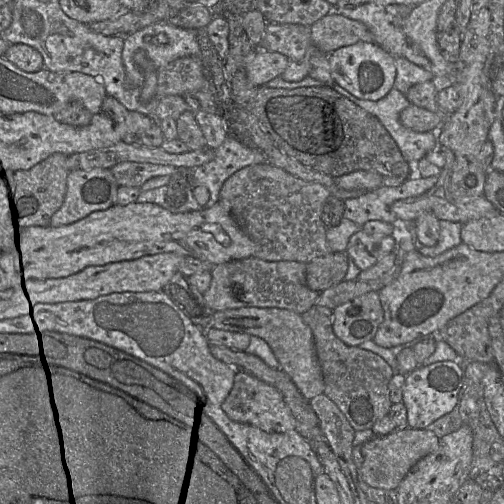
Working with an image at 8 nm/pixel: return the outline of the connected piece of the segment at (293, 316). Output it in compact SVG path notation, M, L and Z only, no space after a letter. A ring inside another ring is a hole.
M258 307L215 311L211 328L246 333L263 339L276 357L279 368L291 378L307 400L324 392L324 380L316 356L313 334L300 314L288 309Z

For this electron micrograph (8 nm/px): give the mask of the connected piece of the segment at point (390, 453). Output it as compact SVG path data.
M407 426L397 428L399 429L390 434L375 436L363 444L361 476L363 481L373 488L396 490L412 465L438 447L439 438L432 431Z

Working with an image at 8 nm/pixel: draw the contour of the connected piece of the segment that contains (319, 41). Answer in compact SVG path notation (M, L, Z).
M334 7L332 10L331 13L329 12L310 26L311 41L319 51L329 54L341 47L350 46L357 42L374 42L373 35L362 22L336 13Z

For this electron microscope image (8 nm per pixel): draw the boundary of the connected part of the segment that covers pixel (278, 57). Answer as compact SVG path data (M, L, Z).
M258 49L247 63L246 74L252 84L261 86L279 77L285 71L287 64L288 60L284 55Z

